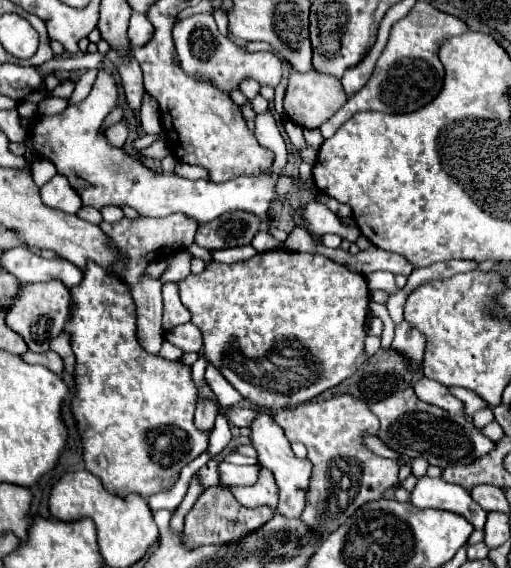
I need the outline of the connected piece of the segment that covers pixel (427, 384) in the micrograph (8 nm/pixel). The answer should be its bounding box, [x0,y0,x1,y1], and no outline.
[414,376,462,416]

